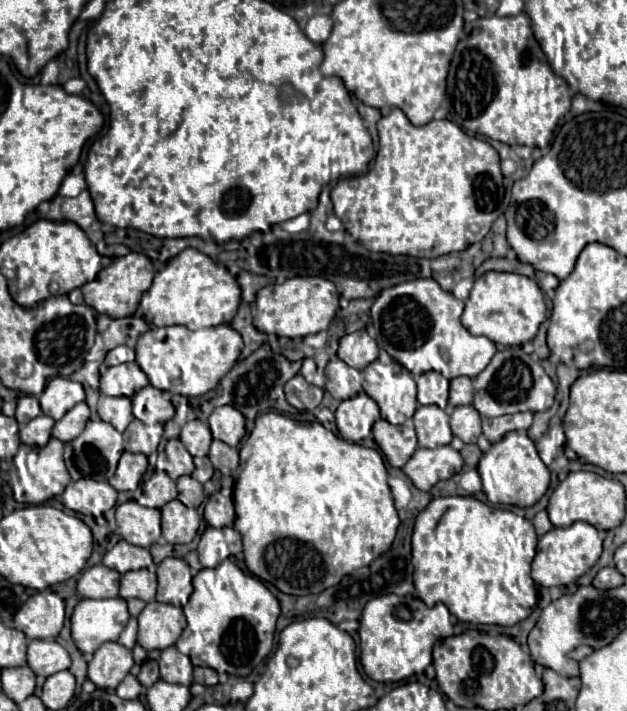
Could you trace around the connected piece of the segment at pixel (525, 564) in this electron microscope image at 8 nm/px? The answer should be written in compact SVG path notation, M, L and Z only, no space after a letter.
M471 496L435 498L415 518L411 548L413 586L417 596L425 604L443 602L449 612L463 622L515 626L537 606L538 589L529 574L537 548L537 534L527 518L521 518L509 510L487 506Z

